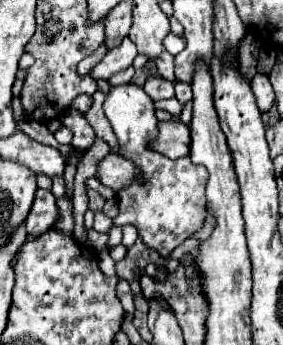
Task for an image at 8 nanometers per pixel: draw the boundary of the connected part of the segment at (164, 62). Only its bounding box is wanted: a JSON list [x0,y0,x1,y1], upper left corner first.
[156,52,176,82]

